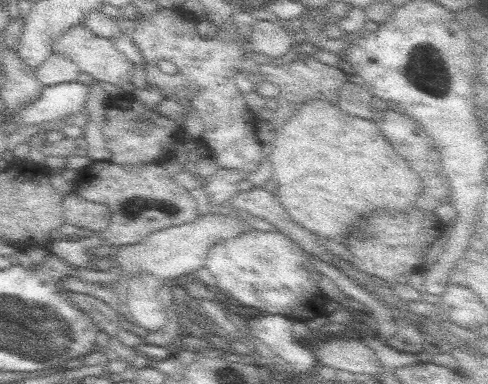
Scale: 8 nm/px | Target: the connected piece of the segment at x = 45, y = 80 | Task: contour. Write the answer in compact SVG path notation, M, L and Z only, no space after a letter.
M52 52L50 57L33 71L43 87L70 83L79 79L82 71L62 52Z

